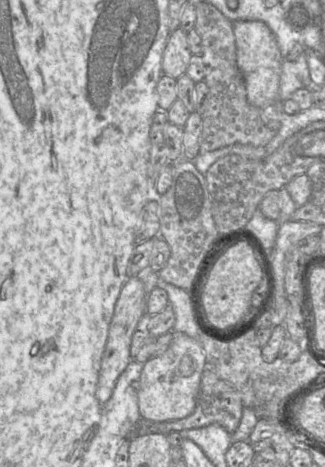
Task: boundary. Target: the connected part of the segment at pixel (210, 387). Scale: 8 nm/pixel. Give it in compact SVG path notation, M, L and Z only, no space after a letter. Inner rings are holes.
M204 369L201 377L200 391L194 411L187 417L172 421L147 421L143 423L143 431L146 433L168 434L171 431L183 431L187 429L200 428L210 424L219 424L227 432L233 434L237 429L243 412L243 403L240 392L230 383L220 379L210 369Z

